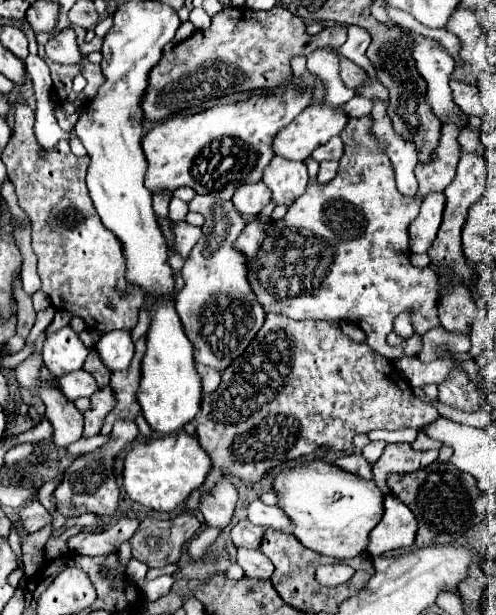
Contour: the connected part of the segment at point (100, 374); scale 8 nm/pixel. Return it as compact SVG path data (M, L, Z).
M93 350L93 352L89 352L89 356L87 356L87 360L85 360L83 370L87 370L87 372L97 380L97 384L99 384L99 386L107 386L107 384L109 384L109 376L111 376L111 372L103 366L103 362L99 360L99 356L97 356L97 352L95 352L95 350Z

